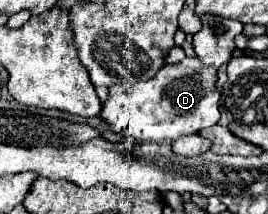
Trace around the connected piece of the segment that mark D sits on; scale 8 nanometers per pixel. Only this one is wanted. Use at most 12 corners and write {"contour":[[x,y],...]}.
{"contour":[[198,57],[112,85],[100,117],[138,141],[176,141],[220,119]]}

